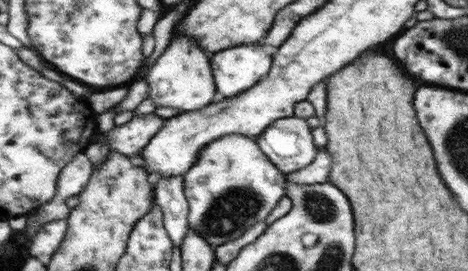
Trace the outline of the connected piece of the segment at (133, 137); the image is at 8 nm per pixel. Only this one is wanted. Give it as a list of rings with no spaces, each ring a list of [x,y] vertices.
[[[155,111],[134,119],[112,131],[101,133],[100,145],[107,151],[120,152],[128,157],[142,155],[143,150],[165,125],[167,119],[160,117]]]

